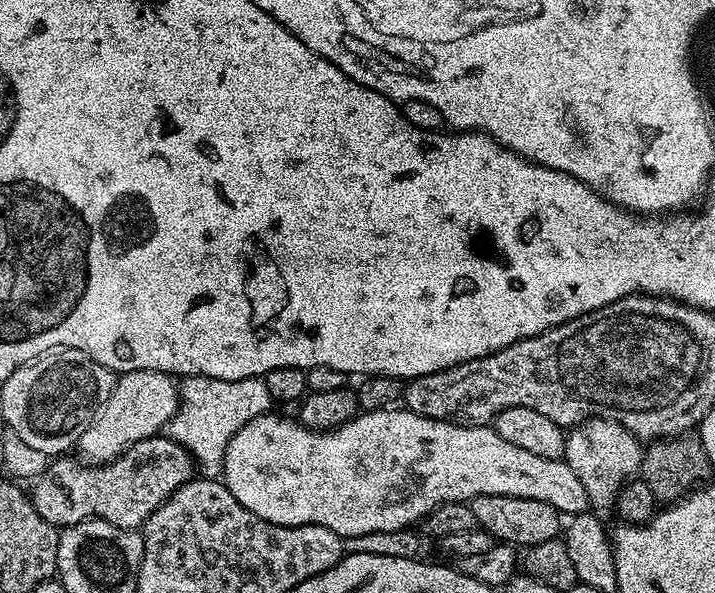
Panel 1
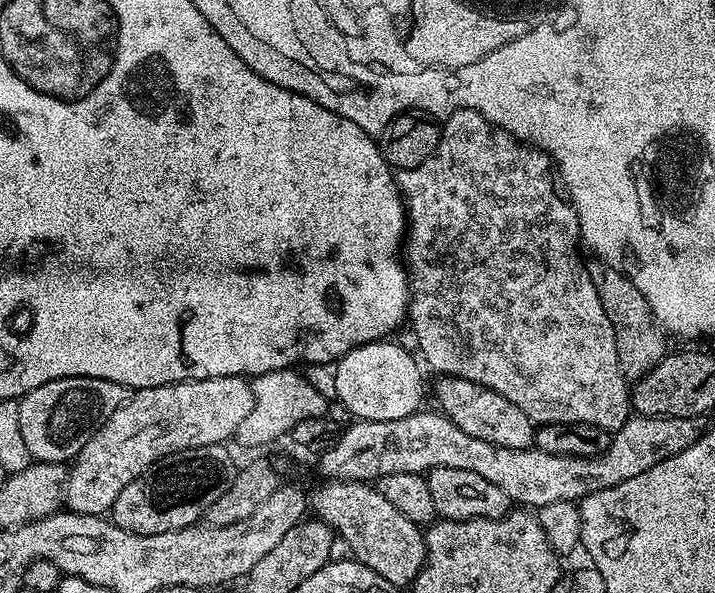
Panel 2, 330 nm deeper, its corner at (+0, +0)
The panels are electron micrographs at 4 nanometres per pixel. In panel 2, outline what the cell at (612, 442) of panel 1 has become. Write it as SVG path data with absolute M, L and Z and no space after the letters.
M463 108L443 121L440 141L434 154L430 154L422 166L399 169L395 173L394 184L400 190L407 220L406 235L402 240L402 264L408 277L406 320L412 323L409 324L410 330L416 336L416 348L423 363L427 367L429 364L440 376L466 378L502 394L502 398L510 398L510 402L514 402L514 406L518 406L518 410L526 413L537 426L586 422L610 434L621 428L630 419L630 384L620 369L614 326L610 326L610 318L606 318L606 310L602 310L602 302L594 291L594 282L590 282L585 261L580 261L576 253L576 244L578 248L581 243L578 218L571 200L565 198L558 187L554 165L548 153L525 144L523 140L514 139L506 130L490 124L482 114Z

